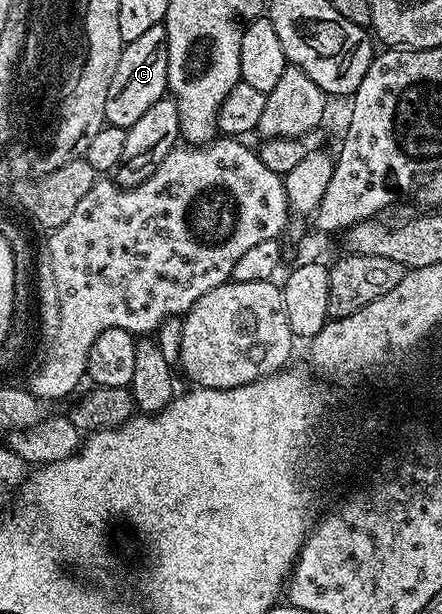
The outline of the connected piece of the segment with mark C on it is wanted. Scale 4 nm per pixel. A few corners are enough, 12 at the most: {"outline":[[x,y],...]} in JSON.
{"outline":[[163,24],[125,44],[106,121],[129,128],[168,92]]}

